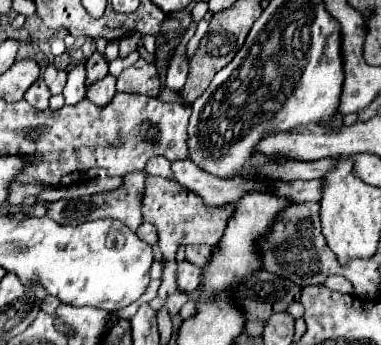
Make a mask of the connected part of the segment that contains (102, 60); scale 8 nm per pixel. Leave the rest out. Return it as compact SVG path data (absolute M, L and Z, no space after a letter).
M94 52L88 60L86 60L86 84L88 82L96 82L100 78L104 78L108 74L108 60L104 54Z

